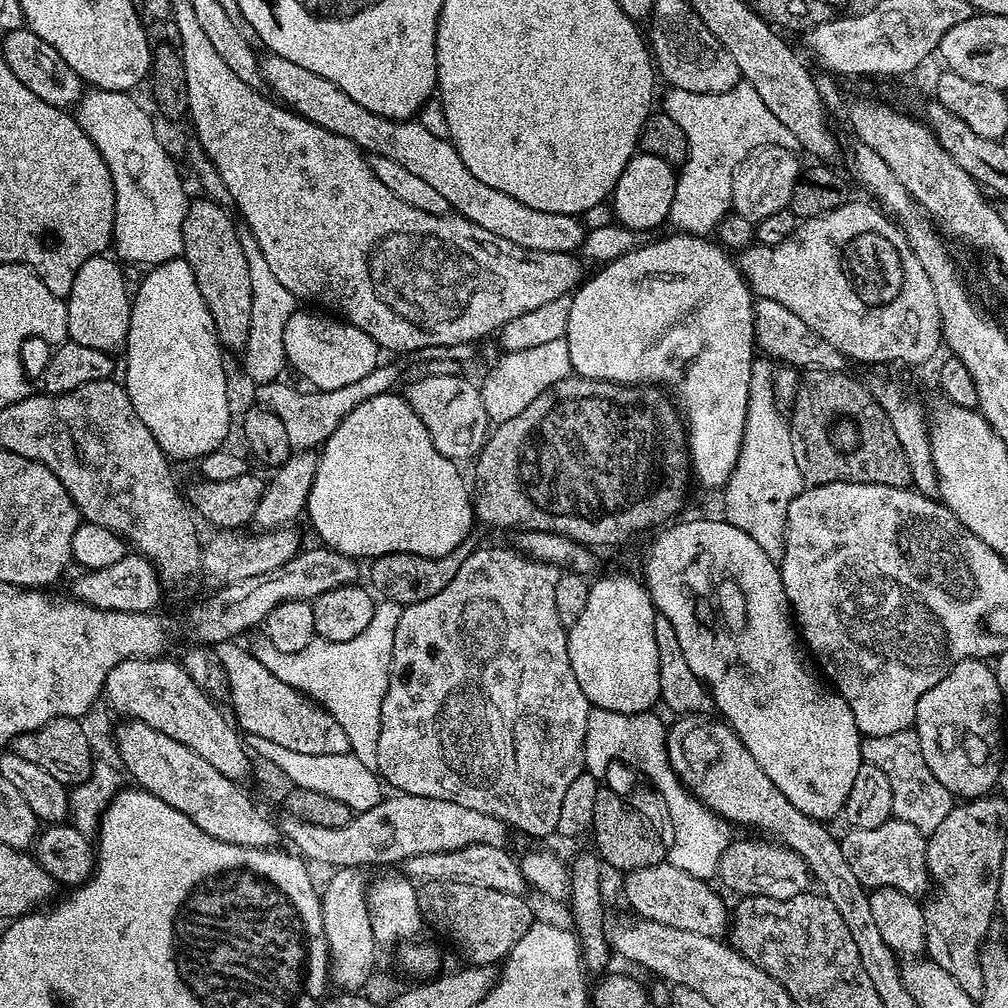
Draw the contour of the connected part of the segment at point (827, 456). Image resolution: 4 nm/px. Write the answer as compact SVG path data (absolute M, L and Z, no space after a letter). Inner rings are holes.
M807 370L799 377L796 385L796 397L790 402L790 446L794 446L794 463L798 465L798 474L802 474L805 485L817 484L885 484L891 488L906 488L912 483L910 466L906 462L906 454L898 442L898 434L890 426L886 412L872 397L872 391L867 383L855 380L848 376L847 371L831 372L830 370ZM838 416L845 416L852 420L856 427L856 448L842 454L828 441L828 423Z

